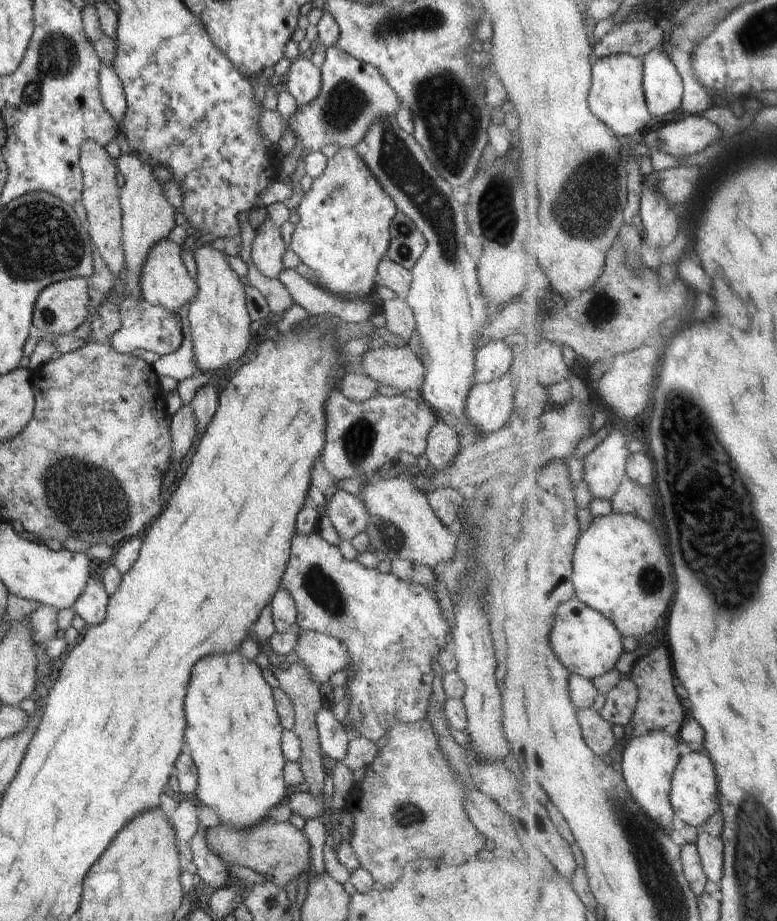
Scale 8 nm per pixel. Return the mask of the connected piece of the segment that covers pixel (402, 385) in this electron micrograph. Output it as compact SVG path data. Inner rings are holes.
M383 346L370 349L360 356L361 368L372 380L380 385L394 387L404 393L406 390L421 390L426 367L406 347L397 349Z

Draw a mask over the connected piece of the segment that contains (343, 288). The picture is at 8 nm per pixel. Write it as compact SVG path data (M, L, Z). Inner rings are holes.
M342 147L336 156L328 159L324 172L313 180L308 191L299 191L295 188L293 192L295 198L292 204L297 209L300 221L295 224L288 248L292 249L292 252L310 268L313 282L324 290L349 301L370 296L377 284L377 266L386 256L391 244L389 226L392 217L399 210L358 156L355 148Z

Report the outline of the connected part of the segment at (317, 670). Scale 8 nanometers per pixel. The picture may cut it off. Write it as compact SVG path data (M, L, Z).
M298 628L299 639L294 652L310 671L312 680L322 685L335 672L349 664L347 648L333 636Z

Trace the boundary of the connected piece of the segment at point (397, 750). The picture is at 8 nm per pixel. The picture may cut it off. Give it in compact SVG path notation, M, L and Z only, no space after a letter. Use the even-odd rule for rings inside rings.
M422 720L417 723L404 723L402 721L395 721L391 723L388 733L388 742L386 746L382 748L379 755L366 767L365 778L362 783L355 783L354 787L350 790L346 806L344 810L350 812L353 816L354 829L352 832L352 838L349 841L353 852L360 863L360 866L368 871L372 878L380 884L394 884L396 881L400 880L400 877L404 872L404 865L415 861L416 858L422 859L435 859L438 862L445 862L446 864L458 865L460 862L465 863L468 859L472 859L479 850L485 848L485 836L483 834L478 834L474 825L469 821L462 808L463 798L465 795L465 787L459 782L455 773L451 771L448 761L444 758L441 750L439 749L439 744L437 738L435 737L435 732L432 730L431 724ZM410 834L410 846L404 846L404 838L408 838Z

